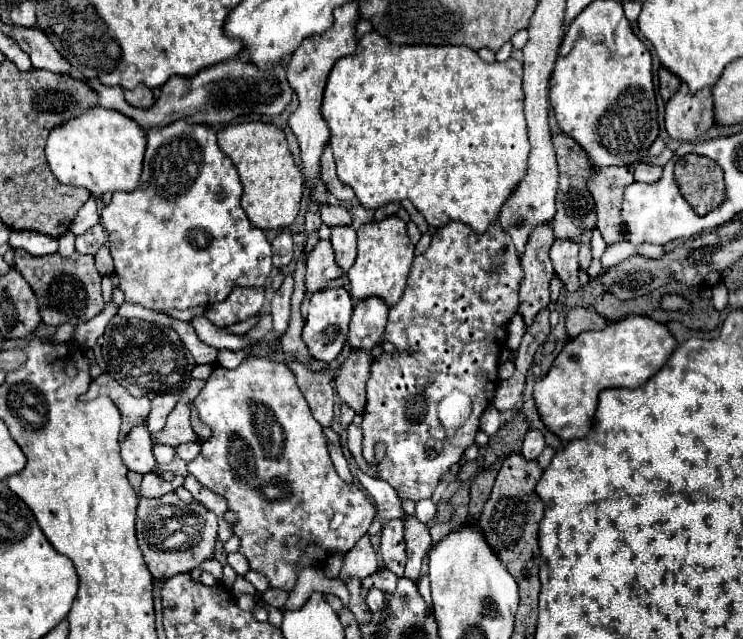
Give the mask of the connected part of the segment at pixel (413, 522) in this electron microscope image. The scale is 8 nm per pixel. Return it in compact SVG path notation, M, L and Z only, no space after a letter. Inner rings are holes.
M405 515L403 519L403 531L405 531L405 545L407 545L407 565L405 565L405 577L411 581L419 579L421 563L425 559L427 549L431 547L431 535L429 527L413 515Z

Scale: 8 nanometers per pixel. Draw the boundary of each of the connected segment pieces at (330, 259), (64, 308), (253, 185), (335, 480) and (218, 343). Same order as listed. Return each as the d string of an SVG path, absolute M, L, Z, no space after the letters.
M319 239L319 243L313 247L307 259L307 291L315 293L323 289L327 281L341 277L341 273L343 269L335 261L331 243L325 239Z
M25 249L15 251L15 269L25 277L39 299L41 319L47 325L63 325L63 323L85 323L95 317L103 309L101 297L101 275L95 269L95 259L91 255L73 253L71 257L61 257L59 253L35 257Z
M247 121L219 129L217 141L239 171L239 179L243 183L241 207L247 219L263 231L293 225L301 207L299 203L303 195L303 173L295 165L283 131L261 121Z
M263 355L263 357L245 357L237 369L226 369L215 365L211 375L209 375L209 379L205 381L205 387L195 397L193 405L199 411L201 421L211 429L211 437L201 443L199 457L187 463L187 473L193 475L203 487L207 487L207 489L211 489L211 491L215 491L215 493L219 493L219 495L223 495L227 499L229 509L237 515L237 523L233 523L233 527L235 527L235 535L241 539L241 553L249 559L249 565L251 565L253 571L259 571L259 573L267 575L271 587L279 587L279 589L289 591L289 587L295 585L295 567L297 565L321 567L321 563L329 555L339 553L339 551L349 551L367 533L369 525L375 519L375 507L359 491L357 485L341 481L341 477L337 475L337 471L333 467L333 461L329 457L329 449L327 449L329 439L325 437L323 427L319 427L319 423L313 419L313 415L311 415L311 411L307 407L307 401L303 399L303 395L301 395L301 391L299 391L299 387L295 383L293 373L289 371L289 367L283 361L277 361L277 359L269 357L269 355Z
M195 315L191 319L191 325L195 327L199 339L203 343L215 347L215 349L233 349L233 351L237 351L237 349L245 349L247 345L251 345L249 341L243 341L239 335L229 335L223 329L215 327L205 315Z

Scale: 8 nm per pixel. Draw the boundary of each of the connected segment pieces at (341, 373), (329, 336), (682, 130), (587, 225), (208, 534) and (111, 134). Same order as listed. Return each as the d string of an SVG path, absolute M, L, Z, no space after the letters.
M351 349L335 377L337 395L359 415L365 411L365 383L369 379L369 371L371 355L367 351Z
M327 289L311 295L311 305L309 305L309 315L305 319L303 327L303 341L309 347L309 353L313 359L331 363L337 359L337 355L343 351L347 343L347 333L349 333L349 321L353 315L353 299L349 291L345 289Z
M681 83L677 93L665 105L665 129L671 139L693 141L699 139L715 121L715 107L711 87L689 93Z
M555 135L553 147L559 163L559 191L557 191L557 213L553 217L555 239L573 239L583 231L595 229L595 203L591 193L587 191L587 177L593 173L593 165L589 163L585 151L567 135Z
M175 493L141 499L137 507L137 541L155 579L187 573L213 557L217 539L217 515L203 505L187 505Z
M91 107L89 111L51 129L45 153L51 173L63 185L85 187L93 195L103 195L107 191L131 191L137 187L143 167L145 131L119 111Z

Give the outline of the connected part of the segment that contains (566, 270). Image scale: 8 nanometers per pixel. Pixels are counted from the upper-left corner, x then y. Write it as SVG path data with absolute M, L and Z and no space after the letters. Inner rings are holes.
M555 241L551 247L551 261L553 261L555 273L569 291L575 291L579 287L577 251L579 251L579 245L575 241Z

